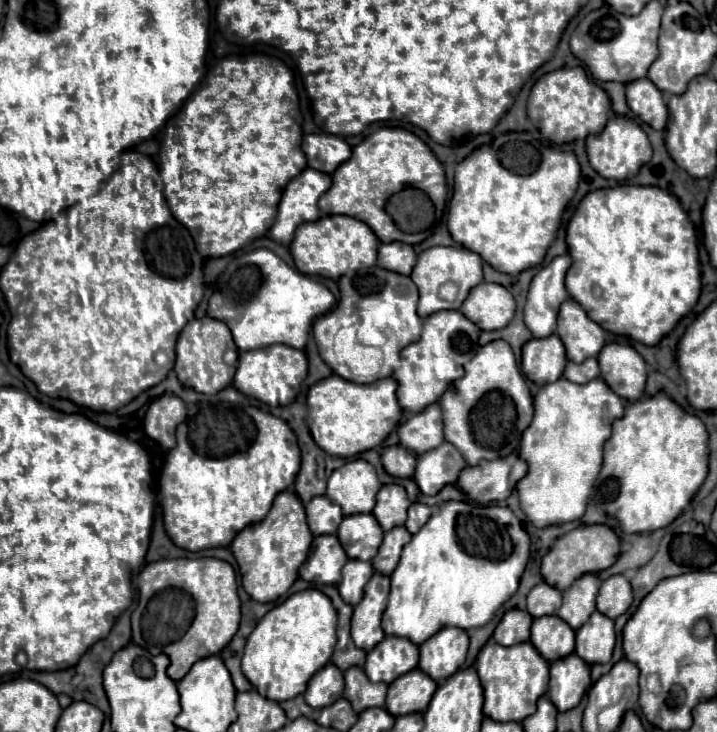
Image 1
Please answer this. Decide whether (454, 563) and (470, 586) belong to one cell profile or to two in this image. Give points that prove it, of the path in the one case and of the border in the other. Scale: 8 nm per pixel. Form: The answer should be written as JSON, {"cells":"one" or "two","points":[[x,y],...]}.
{"cells":"one","points":[[460,576]]}

